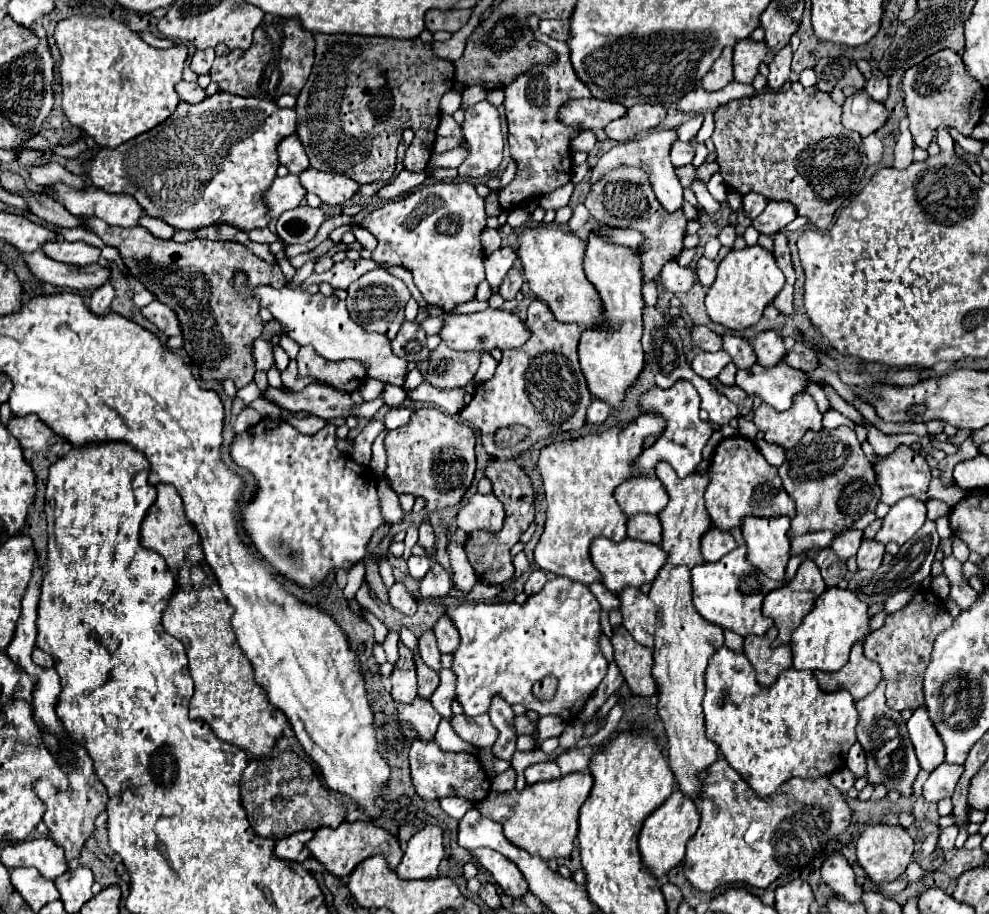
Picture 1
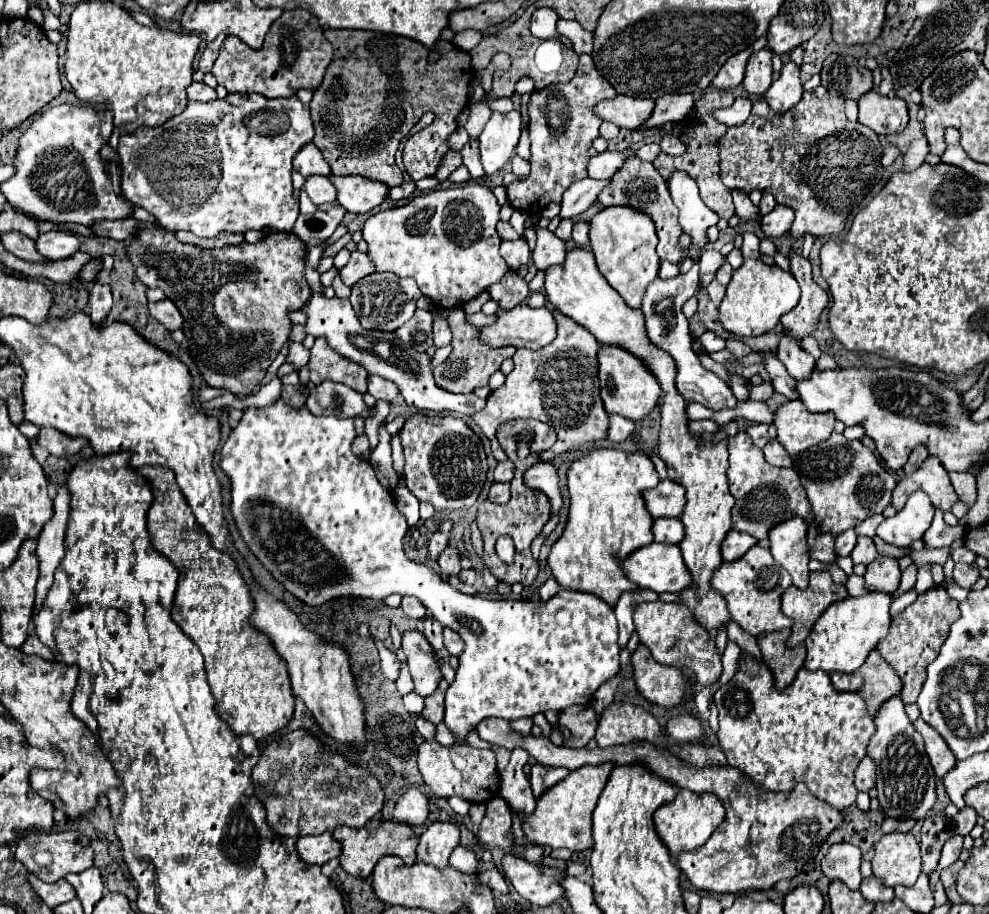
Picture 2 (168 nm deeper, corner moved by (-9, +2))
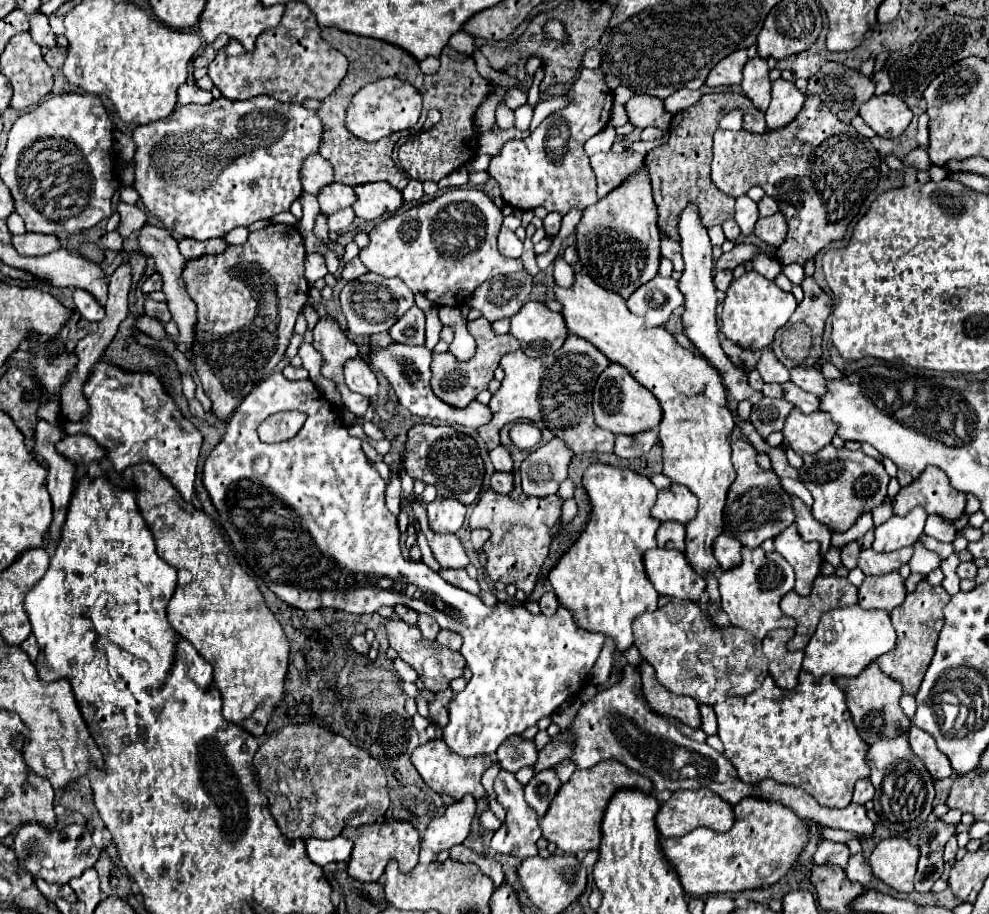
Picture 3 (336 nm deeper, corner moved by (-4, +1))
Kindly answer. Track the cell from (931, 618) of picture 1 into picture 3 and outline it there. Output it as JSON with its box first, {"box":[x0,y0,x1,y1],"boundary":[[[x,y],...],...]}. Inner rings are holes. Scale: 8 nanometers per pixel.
{"box":[878,579,950,693],"boundary":[[[926,579],[918,583],[914,593],[906,595],[906,601],[896,607],[892,611],[892,625],[898,633],[898,643],[894,647],[894,651],[890,651],[888,655],[882,655],[878,659],[880,669],[896,679],[898,683],[904,685],[904,693],[916,693],[920,689],[920,683],[924,679],[924,673],[934,657],[934,649],[936,649],[936,641],[938,641],[938,633],[944,625],[944,615],[942,609],[946,607],[946,603],[950,601],[950,595],[944,591],[944,587],[932,587]]]}

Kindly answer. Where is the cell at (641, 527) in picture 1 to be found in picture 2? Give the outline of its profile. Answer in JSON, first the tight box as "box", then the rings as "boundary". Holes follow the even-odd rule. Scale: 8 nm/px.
{"box":[653,518,685,544],"boundary":[[[655,518],[653,536],[655,536],[655,542],[679,544],[681,538],[685,536],[685,530],[683,530],[683,524],[679,518]]]}

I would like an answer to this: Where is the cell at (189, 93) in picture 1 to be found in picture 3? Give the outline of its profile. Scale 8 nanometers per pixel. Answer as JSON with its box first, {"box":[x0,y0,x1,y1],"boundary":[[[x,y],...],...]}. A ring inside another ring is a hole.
{"box":[178,81,214,105],"boundary":[[[188,81],[188,83],[184,83],[178,89],[178,105],[190,105],[190,103],[208,105],[212,99],[214,99],[212,93],[210,91],[204,91],[204,89],[198,89],[194,85],[194,81]]]}

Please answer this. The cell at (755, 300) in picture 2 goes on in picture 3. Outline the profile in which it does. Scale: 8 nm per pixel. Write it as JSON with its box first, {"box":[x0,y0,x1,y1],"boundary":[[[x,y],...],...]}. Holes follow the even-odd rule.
{"box":[722,271,796,349],"boundary":[[[746,271],[726,291],[722,303],[722,335],[742,349],[764,349],[774,341],[774,333],[790,319],[796,305],[792,293],[782,291],[774,281],[764,279],[756,271]]]}

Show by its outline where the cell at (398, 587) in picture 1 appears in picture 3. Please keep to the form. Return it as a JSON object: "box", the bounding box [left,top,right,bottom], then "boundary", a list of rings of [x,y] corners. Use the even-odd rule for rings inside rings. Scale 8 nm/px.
{"box":[394,605,418,625],"boundary":[[[396,605],[396,607],[394,607],[394,613],[396,613],[402,621],[406,621],[408,625],[416,625],[416,619],[418,619],[418,613],[416,613],[416,611],[412,611],[412,609],[404,607],[404,605]]]}

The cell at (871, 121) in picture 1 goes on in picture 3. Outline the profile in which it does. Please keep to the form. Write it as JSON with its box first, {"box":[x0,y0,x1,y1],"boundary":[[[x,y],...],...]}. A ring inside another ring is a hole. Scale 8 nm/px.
{"box":[860,93,914,137],"boundary":[[[886,93],[880,97],[874,95],[868,103],[864,103],[864,107],[860,107],[860,117],[880,137],[898,137],[910,125],[914,115],[900,97]]]}

